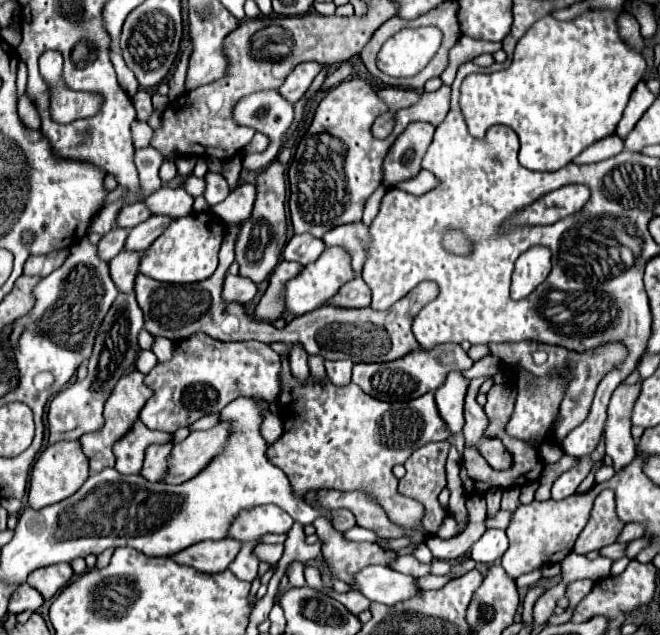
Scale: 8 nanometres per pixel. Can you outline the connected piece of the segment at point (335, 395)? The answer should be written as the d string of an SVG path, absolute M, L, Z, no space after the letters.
M282 357L282 399L278 399L278 415L284 421L284 433L282 437L270 447L270 459L276 467L280 467L286 477L290 479L290 485L294 491L304 495L310 489L338 489L338 491L366 491L372 495L388 513L388 517L408 529L408 537L414 541L422 541L428 535L424 531L414 531L418 527L418 519L422 519L422 505L414 499L408 499L396 491L396 477L392 475L392 467L396 463L404 463L408 455L430 443L430 441L444 441L452 433L448 431L446 423L442 421L434 393L426 393L410 403L386 403L378 401L370 395L366 395L360 387L354 383L346 387L334 387L326 383L326 387L320 387L314 379L308 379L306 385L298 383L290 375L288 359Z

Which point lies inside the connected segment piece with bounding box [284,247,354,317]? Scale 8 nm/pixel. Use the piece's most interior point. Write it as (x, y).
(317, 283)

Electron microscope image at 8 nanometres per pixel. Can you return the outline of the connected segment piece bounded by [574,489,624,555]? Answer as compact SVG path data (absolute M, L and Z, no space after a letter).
M606 489L595 499L589 522L574 545L574 553L586 555L594 549L612 545L618 541L622 529L624 525L616 515L614 492Z

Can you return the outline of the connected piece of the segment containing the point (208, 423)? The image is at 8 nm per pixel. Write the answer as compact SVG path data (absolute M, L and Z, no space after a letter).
M212 413L212 415L204 415L202 419L198 419L194 425L192 425L192 431L198 431L198 429L210 429L218 423L218 417L220 413Z

